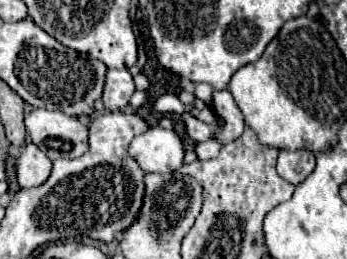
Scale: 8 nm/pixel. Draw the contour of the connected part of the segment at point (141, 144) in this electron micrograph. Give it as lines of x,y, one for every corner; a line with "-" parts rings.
155,126
131,142
129,154
145,172
175,172
183,166
185,148
175,130

